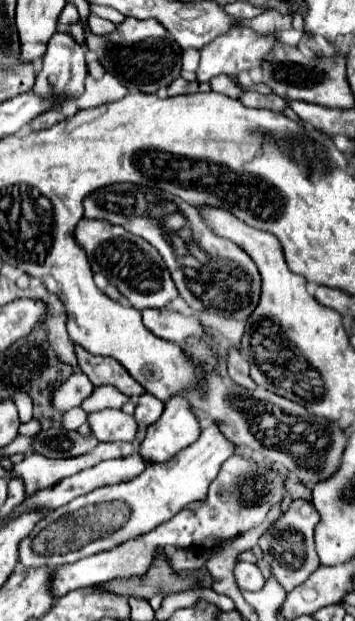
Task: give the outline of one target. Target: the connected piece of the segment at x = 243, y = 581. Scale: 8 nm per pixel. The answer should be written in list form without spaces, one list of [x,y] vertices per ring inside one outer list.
[[[246,561],[238,563],[236,581],[238,581],[238,587],[244,591],[260,591],[264,585],[264,577],[260,569],[254,563],[246,563]]]

